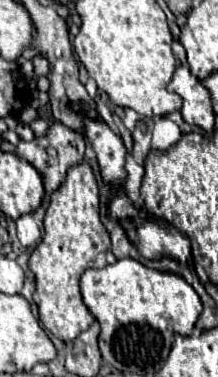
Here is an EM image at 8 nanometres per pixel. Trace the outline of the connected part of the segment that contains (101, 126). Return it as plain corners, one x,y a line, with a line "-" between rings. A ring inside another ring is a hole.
86,120
84,136
86,142
96,150
102,178
106,182
118,182
120,186
124,186
126,148
122,144
122,138
116,136
104,120

